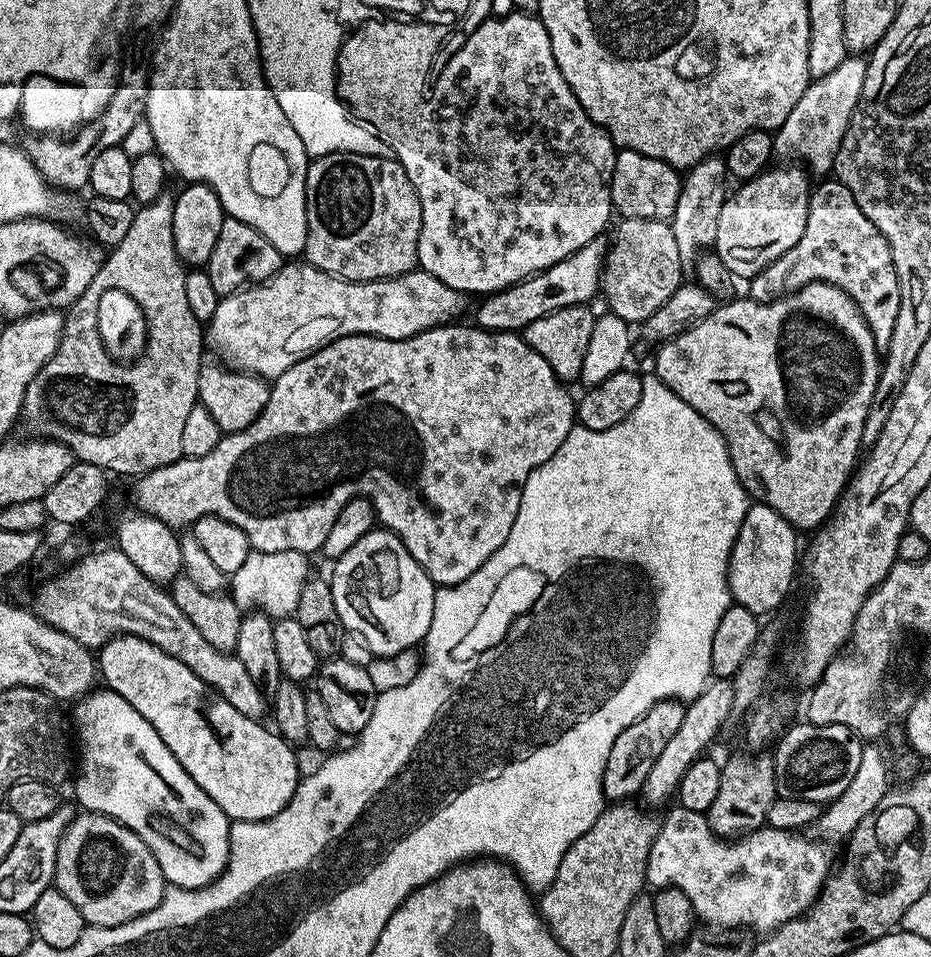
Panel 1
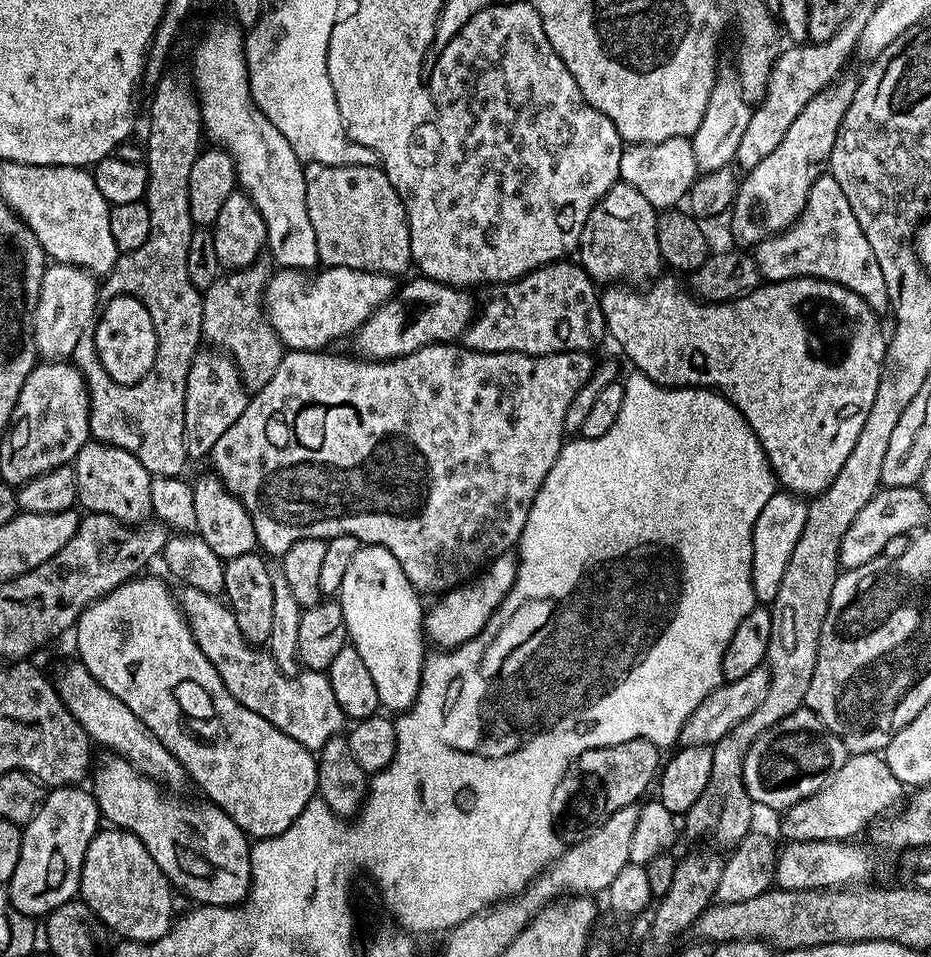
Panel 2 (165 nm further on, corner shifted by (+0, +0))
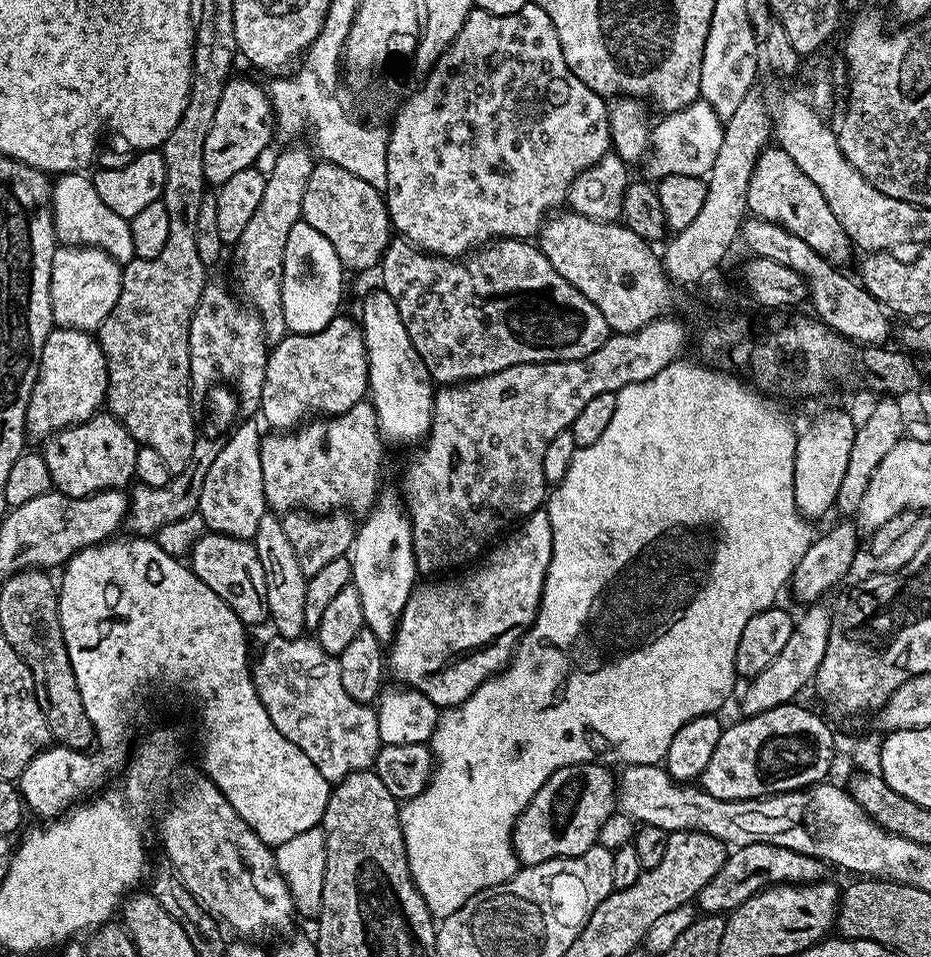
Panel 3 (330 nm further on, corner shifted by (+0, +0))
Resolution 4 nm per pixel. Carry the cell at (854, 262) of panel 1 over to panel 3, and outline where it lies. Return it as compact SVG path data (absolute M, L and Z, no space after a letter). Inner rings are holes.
M769 146L758 158L754 174L750 174L748 191L748 212L755 219L771 224L781 224L787 232L802 238L818 254L822 254L831 264L844 266L854 253L851 238L842 230L842 222L834 218L834 210L826 202L822 190L798 170L794 158L779 146Z

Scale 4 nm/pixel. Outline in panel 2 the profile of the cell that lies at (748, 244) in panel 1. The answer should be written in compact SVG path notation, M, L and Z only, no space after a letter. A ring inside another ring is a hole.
M837 79L827 88L823 88L817 96L810 98L810 102L806 102L802 114L798 114L798 118L794 118L790 130L786 130L782 142L778 142L778 146L774 146L774 151L766 154L766 158L762 158L762 162L758 162L758 166L747 169L745 176L748 177L745 180L743 177L739 181L736 201L730 209L732 236L740 243L737 245L755 246L762 243L766 238L777 236L779 232L785 232L787 228L792 227L794 221L802 214L802 210L806 206L806 198L810 194L810 186L814 186L814 182L820 176L825 175L828 159L834 150L834 138L838 134L846 110L850 110L850 102L854 102L857 81L844 79Z

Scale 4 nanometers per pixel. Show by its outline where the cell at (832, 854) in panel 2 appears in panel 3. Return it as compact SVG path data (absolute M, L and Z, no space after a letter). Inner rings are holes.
M751 844L729 851L728 861L702 886L696 895L695 903L704 914L727 914L734 911L746 898L763 892L766 888L774 888L777 884L815 884L825 879L826 865L823 860L798 854L794 850L786 850L786 846L770 846L769 844Z

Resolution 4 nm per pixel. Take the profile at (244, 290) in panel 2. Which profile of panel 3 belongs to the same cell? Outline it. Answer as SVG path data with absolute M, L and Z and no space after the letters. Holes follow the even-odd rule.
M311 147L286 149L273 162L272 169L267 169L268 181L262 190L262 202L258 202L258 210L254 210L246 230L242 230L242 238L234 245L236 261L232 264L232 280L236 283L235 291L253 312L259 314L264 327L264 339L269 345L282 342L282 338L289 335L286 314L282 310L286 242L294 222L298 222L304 215L302 198L306 194L306 182L310 182L313 167L314 152Z

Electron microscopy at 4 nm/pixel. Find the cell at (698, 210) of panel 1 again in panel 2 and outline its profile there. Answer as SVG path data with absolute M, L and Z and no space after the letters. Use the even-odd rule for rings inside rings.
M721 67L716 74L716 81L710 90L710 98L706 102L706 114L702 114L702 122L698 130L690 138L694 150L694 160L701 173L713 172L719 168L729 167L735 161L738 142L742 142L742 133L746 131L746 126L752 117L753 105L745 96L740 85L740 73L735 67Z

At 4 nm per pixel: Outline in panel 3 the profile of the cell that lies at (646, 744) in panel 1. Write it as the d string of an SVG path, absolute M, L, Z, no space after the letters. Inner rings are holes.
M604 762L571 764L557 772L534 794L512 828L512 849L521 865L531 866L560 856L577 856L597 847L600 831L618 808L618 780Z

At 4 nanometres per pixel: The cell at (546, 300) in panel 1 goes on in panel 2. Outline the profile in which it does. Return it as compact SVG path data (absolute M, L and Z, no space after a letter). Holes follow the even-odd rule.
M419 278L409 284L401 283L393 296L351 337L351 351L365 360L393 360L414 354L428 344L446 344L463 337L478 311L467 291L437 280Z

